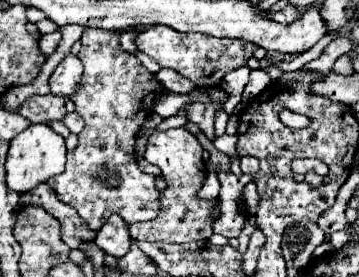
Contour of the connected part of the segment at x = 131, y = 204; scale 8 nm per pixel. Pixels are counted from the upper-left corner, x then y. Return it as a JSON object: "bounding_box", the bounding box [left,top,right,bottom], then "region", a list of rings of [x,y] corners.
{"bounding_box":[47,27,165,229],"region":[[[85,27],[81,41],[83,47],[79,51],[79,59],[83,61],[85,71],[81,77],[81,87],[73,95],[69,95],[69,99],[75,103],[75,113],[83,117],[85,129],[79,133],[79,147],[67,153],[65,171],[49,179],[47,183],[63,203],[77,209],[81,219],[85,219],[87,227],[101,229],[113,213],[121,215],[127,223],[155,219],[159,215],[159,191],[155,189],[155,177],[141,173],[137,167],[135,139],[145,119],[151,115],[157,97],[165,93],[165,87],[161,89],[161,81],[157,81],[157,77],[149,73],[135,55],[121,49],[119,31]]]}

